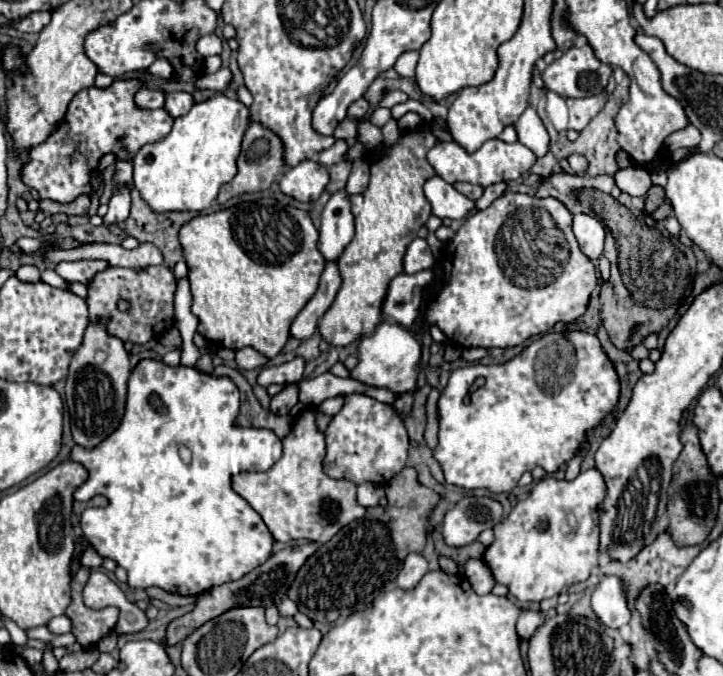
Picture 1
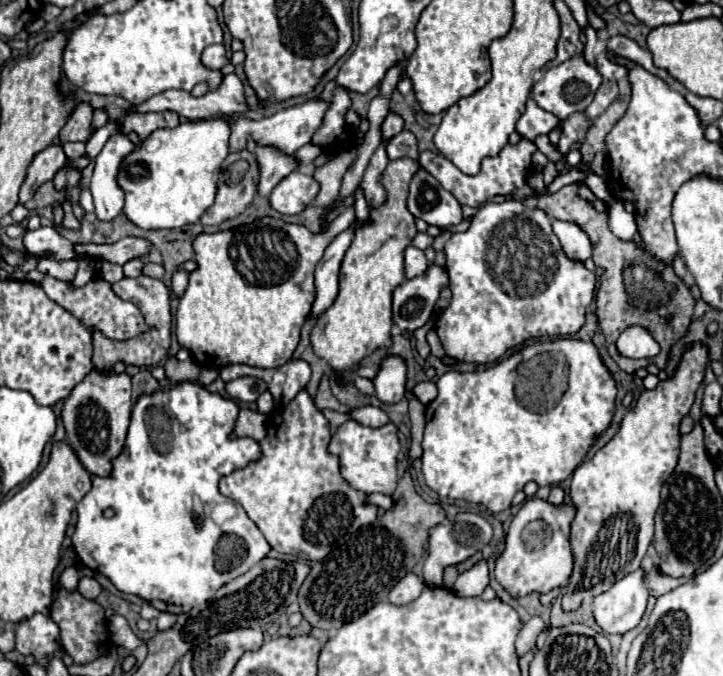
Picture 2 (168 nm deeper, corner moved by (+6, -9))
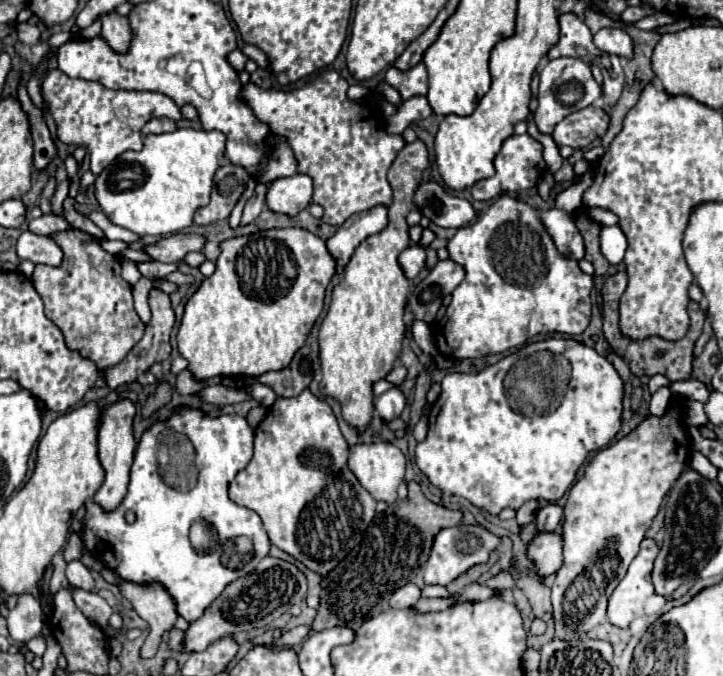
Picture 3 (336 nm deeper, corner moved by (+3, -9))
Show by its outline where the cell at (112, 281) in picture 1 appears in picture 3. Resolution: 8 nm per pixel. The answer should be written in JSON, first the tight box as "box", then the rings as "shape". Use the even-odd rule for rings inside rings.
{"box":[104,290,174,390],"shape":[[[152,290],[150,292],[150,310],[152,310],[152,320],[150,324],[146,326],[146,334],[142,336],[142,340],[128,352],[128,356],[114,368],[108,368],[104,378],[108,382],[108,388],[116,390],[118,386],[122,384],[132,384],[140,374],[144,374],[152,364],[156,362],[162,362],[170,356],[170,332],[172,332],[172,326],[174,326],[174,310],[170,306],[170,298],[168,294],[160,292],[160,290]]]}

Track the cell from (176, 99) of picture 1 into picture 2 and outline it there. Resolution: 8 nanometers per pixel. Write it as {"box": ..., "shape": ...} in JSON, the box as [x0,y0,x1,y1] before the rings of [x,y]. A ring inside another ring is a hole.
{"box":[123,112,179,140],"shape":[[[143,112],[143,114],[129,114],[123,120],[125,132],[137,132],[141,140],[145,140],[157,128],[175,128],[179,124],[179,116],[175,112]]]}

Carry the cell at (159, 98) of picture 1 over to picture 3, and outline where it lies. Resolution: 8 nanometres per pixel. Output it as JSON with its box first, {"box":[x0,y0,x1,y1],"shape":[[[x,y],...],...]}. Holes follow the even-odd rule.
{"box":[52,180,68,216],"shape":[[[62,180],[58,186],[56,186],[56,190],[54,190],[54,194],[52,194],[52,214],[56,214],[56,216],[60,216],[62,214],[62,204],[64,204],[64,200],[66,200],[66,196],[68,196],[68,180]]]}

